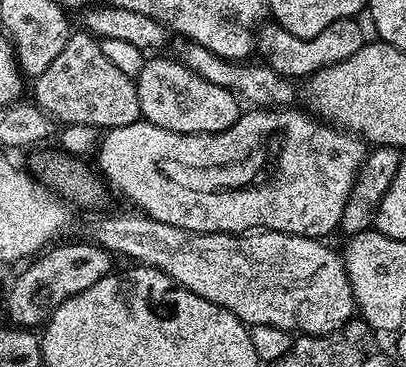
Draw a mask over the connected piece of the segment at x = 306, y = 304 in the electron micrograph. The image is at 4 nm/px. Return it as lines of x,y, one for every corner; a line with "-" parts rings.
138,211
116,213
106,217
94,229
93,244
119,258
131,257
131,262
159,269
177,285
216,303
236,315
247,327
271,325
294,335
323,337
343,329
356,313
350,280
341,256
321,240
287,233
247,231
245,233
193,233
179,226
160,223

